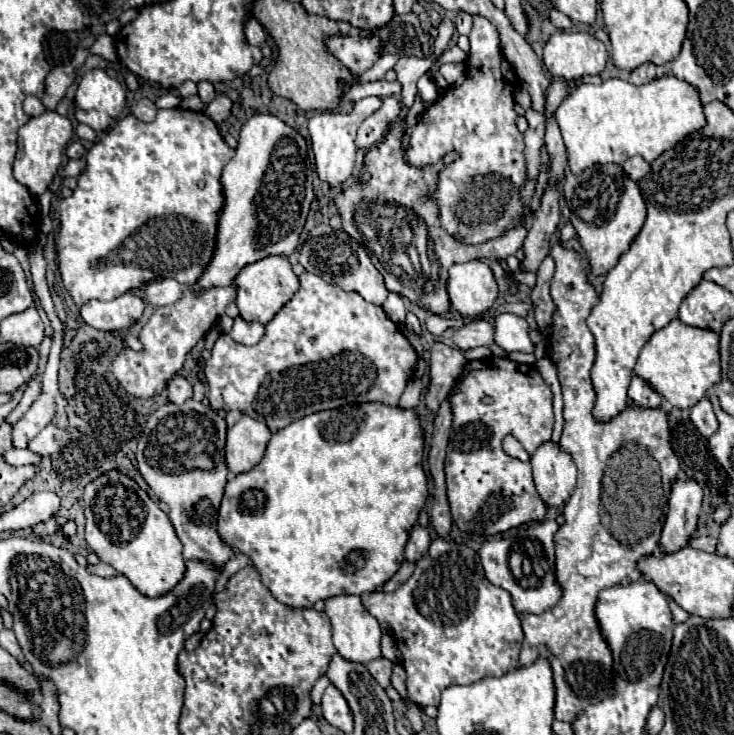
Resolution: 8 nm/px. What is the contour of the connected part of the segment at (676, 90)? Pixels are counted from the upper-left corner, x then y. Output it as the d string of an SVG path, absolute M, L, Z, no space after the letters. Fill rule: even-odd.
M670 74L642 86L632 86L630 82L618 78L602 80L600 84L580 84L560 102L554 112L554 118L564 138L564 146L568 152L568 168L572 170L572 174L580 174L596 164L624 164L632 156L642 156L646 162L652 162L662 152L670 150L676 142L680 142L684 136L704 126L704 112L696 90L692 90L688 82L678 80Z

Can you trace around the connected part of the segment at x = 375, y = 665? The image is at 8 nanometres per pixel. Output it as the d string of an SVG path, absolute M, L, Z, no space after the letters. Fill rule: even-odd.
M378 658L378 660L372 660L366 664L368 672L372 674L372 678L382 686L382 688L388 688L390 686L390 674L392 674L392 662L386 660L386 658Z

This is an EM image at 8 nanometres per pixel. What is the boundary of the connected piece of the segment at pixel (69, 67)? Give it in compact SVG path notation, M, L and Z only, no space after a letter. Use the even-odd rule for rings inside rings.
M80 48L80 50L76 50L70 64L58 66L48 74L48 78L46 78L46 94L42 98L42 104L44 104L46 110L56 110L56 104L66 96L66 90L74 84L78 70L84 66L88 56L90 56L88 48Z

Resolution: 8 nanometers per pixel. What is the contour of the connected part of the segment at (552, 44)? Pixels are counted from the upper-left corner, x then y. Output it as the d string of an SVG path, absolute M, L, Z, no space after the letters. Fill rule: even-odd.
M556 32L544 46L542 62L550 76L566 80L580 78L584 74L598 76L606 66L606 46L584 32Z

